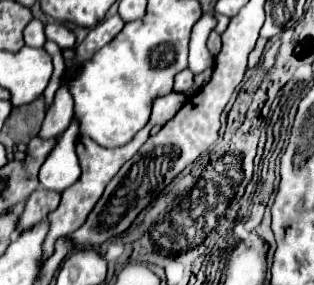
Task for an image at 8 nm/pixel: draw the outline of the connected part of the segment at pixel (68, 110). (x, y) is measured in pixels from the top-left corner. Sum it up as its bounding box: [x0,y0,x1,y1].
[40,78,74,138]

